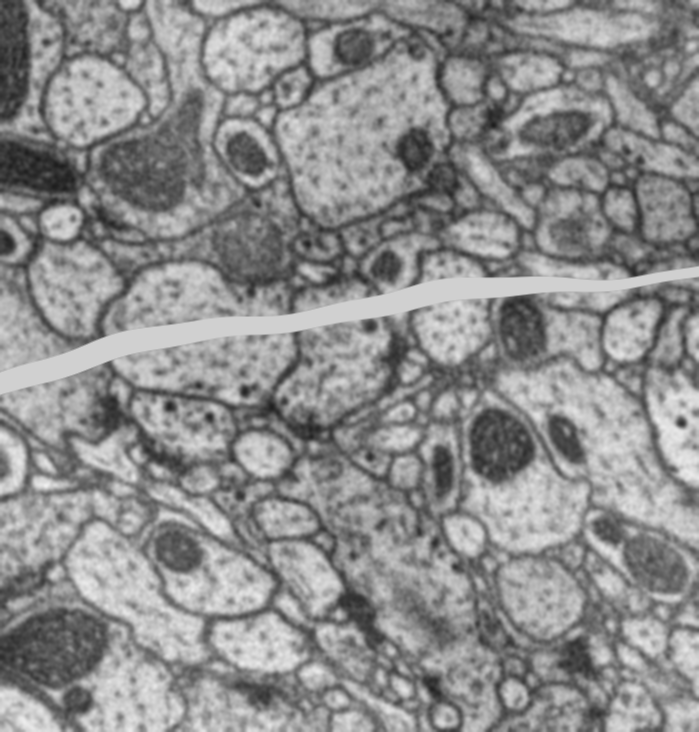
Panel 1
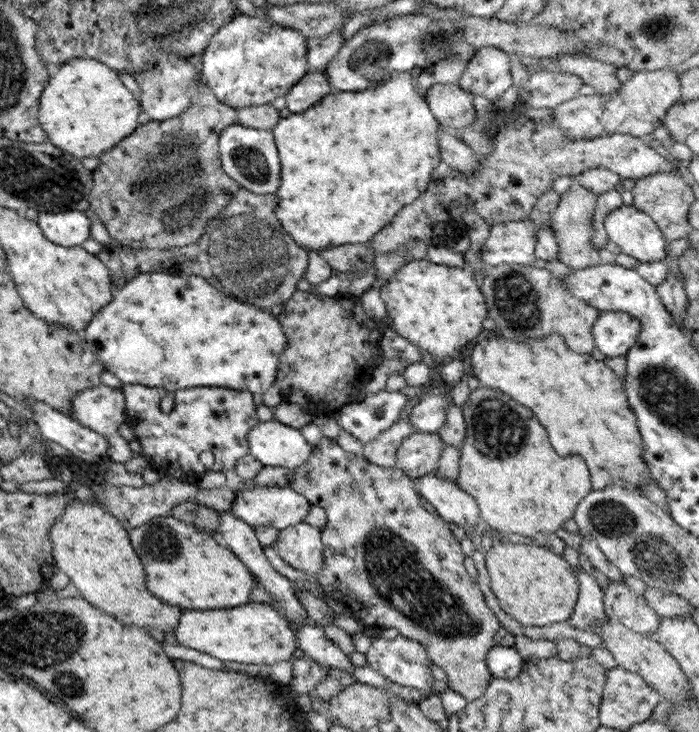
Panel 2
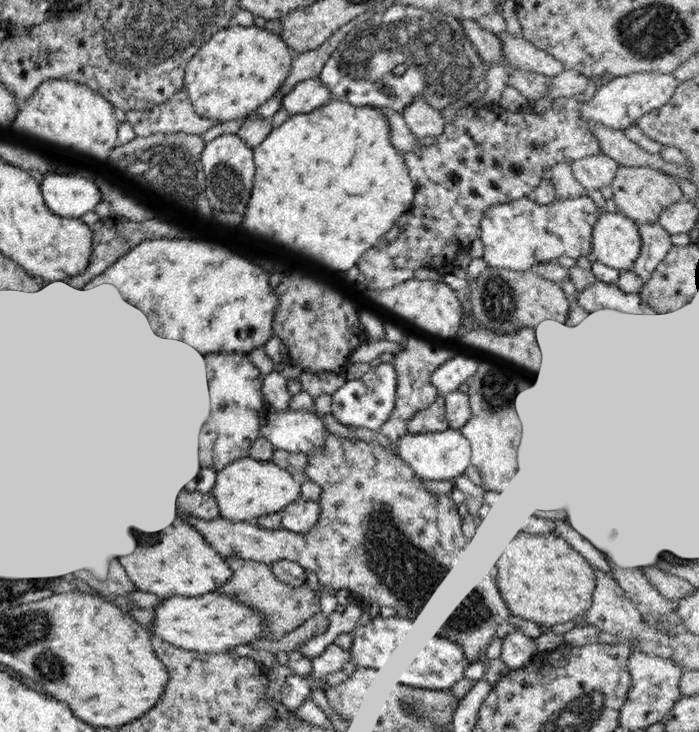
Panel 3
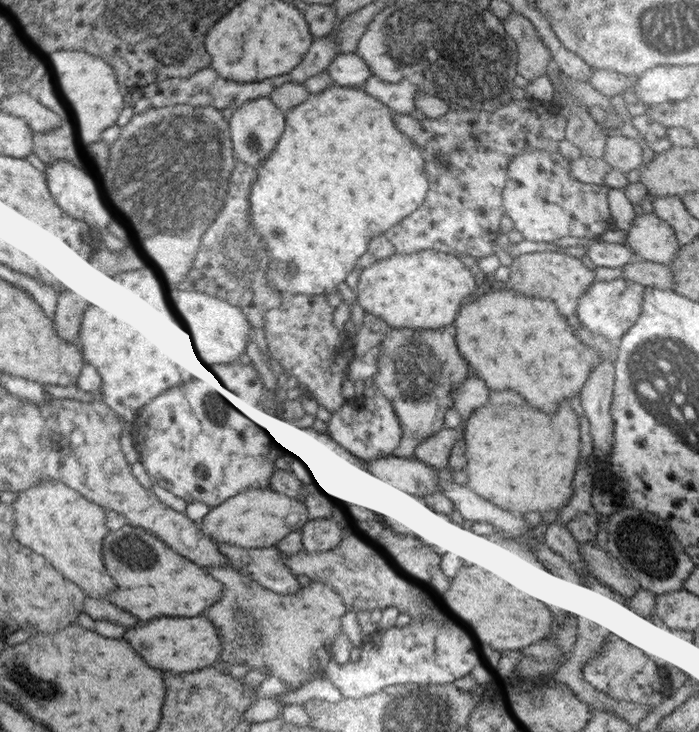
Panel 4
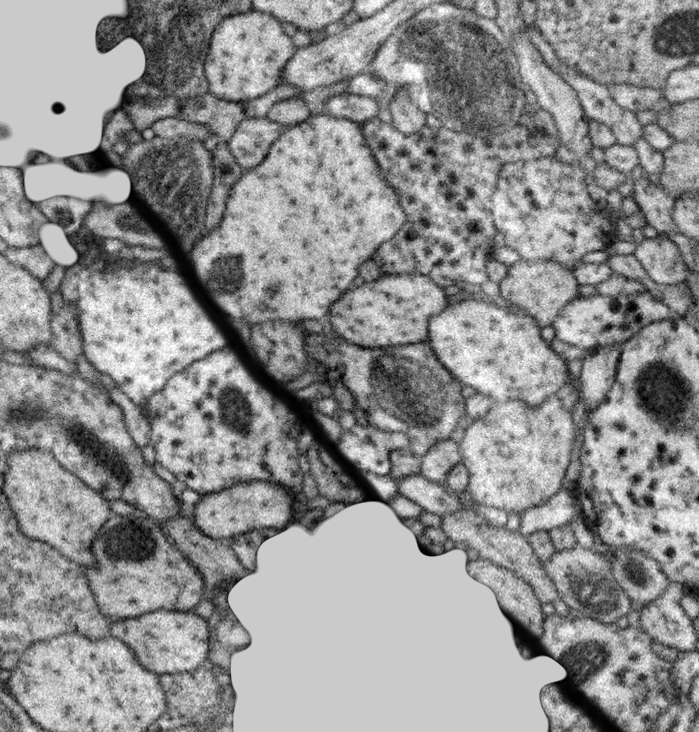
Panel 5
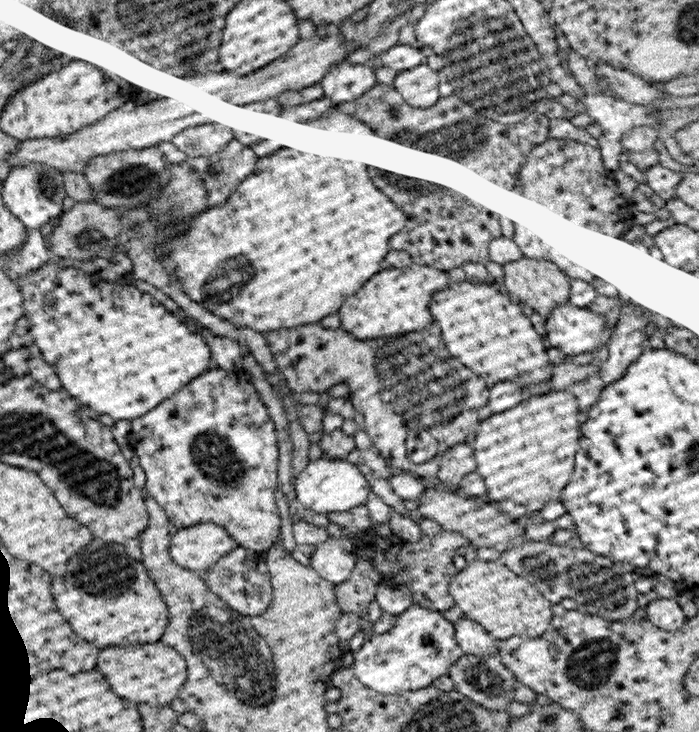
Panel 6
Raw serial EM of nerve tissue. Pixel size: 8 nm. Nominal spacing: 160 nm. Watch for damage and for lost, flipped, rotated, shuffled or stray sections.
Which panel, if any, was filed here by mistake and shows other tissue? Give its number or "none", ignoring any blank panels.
none

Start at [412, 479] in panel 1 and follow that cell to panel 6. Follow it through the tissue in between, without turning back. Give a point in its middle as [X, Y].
[458, 461]

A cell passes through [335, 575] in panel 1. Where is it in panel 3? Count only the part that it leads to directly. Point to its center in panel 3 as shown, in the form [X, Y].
[298, 517]

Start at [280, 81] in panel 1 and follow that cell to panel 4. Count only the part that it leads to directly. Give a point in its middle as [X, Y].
[346, 70]

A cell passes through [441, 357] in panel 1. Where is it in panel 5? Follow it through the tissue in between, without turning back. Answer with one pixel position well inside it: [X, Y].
[392, 311]

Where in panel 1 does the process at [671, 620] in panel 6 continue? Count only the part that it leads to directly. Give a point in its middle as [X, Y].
[691, 654]

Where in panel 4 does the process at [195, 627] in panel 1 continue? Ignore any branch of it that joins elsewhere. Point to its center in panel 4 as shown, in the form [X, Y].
[52, 521]

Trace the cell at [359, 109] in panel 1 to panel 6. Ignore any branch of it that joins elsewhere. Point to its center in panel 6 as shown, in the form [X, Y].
[305, 229]

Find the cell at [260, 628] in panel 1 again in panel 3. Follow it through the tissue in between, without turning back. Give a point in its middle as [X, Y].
[213, 623]

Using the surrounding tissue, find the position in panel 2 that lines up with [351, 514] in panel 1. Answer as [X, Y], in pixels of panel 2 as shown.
[349, 501]

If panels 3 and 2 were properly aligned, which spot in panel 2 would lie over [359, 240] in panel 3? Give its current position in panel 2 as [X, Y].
[378, 222]

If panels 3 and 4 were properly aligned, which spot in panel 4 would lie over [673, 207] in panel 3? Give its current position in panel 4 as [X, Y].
[698, 196]

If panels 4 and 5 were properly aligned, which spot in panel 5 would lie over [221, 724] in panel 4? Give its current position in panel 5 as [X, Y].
[226, 717]

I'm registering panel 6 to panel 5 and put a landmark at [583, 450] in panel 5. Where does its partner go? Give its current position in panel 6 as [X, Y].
[586, 457]

